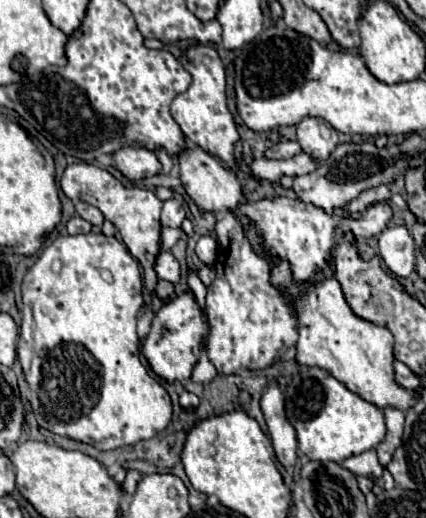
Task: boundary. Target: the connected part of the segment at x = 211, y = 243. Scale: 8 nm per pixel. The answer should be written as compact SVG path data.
M201 236L195 246L195 252L205 264L213 264L217 258L217 240L211 236Z

